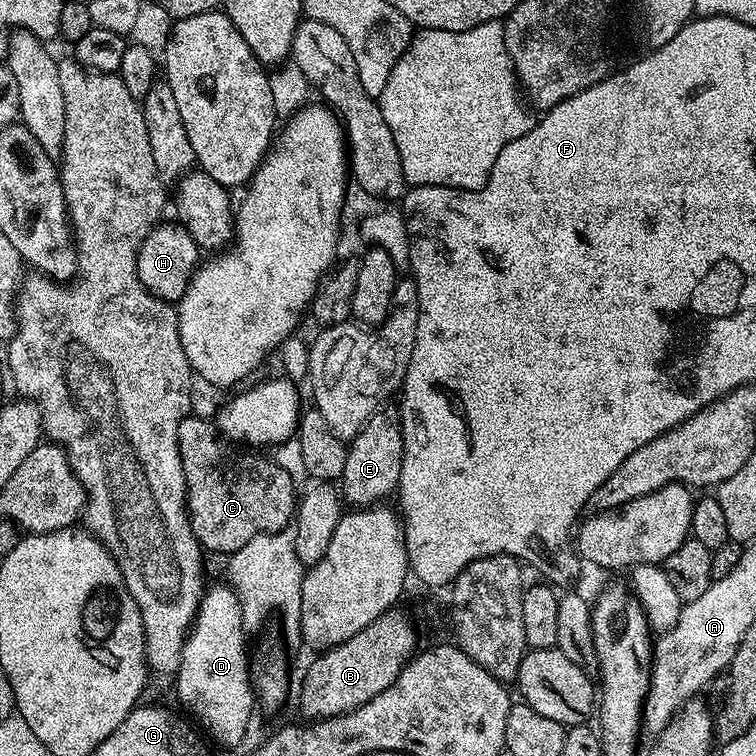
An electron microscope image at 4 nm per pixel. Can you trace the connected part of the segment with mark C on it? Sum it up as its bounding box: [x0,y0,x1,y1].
[178,414,298,554]

